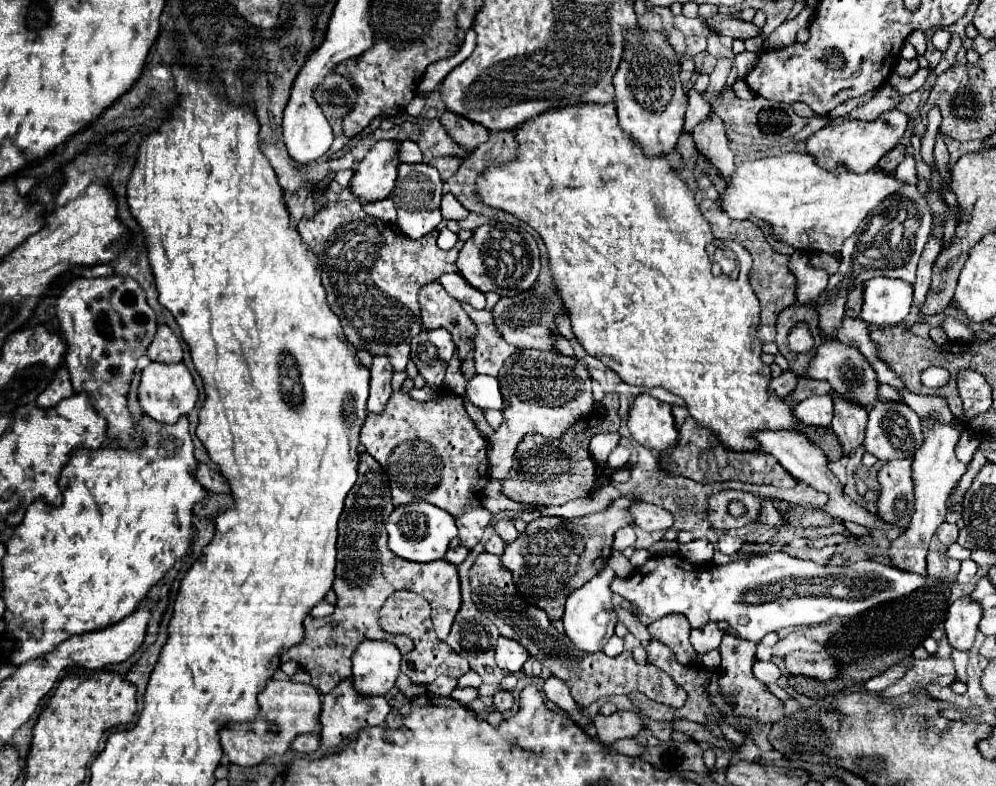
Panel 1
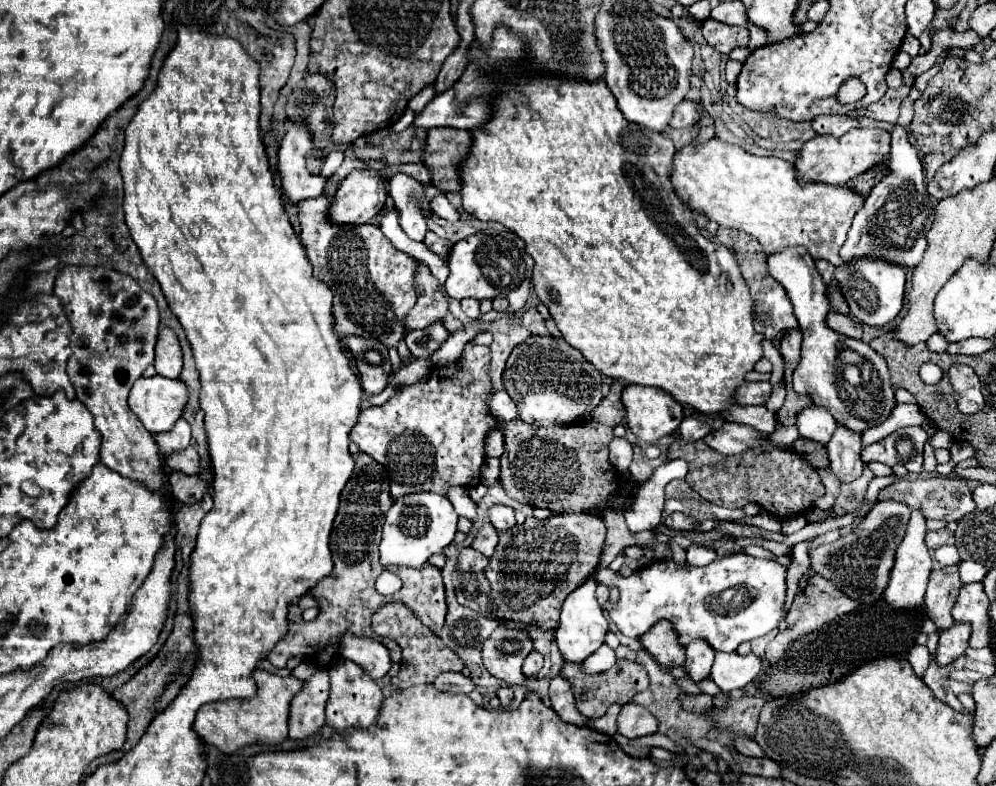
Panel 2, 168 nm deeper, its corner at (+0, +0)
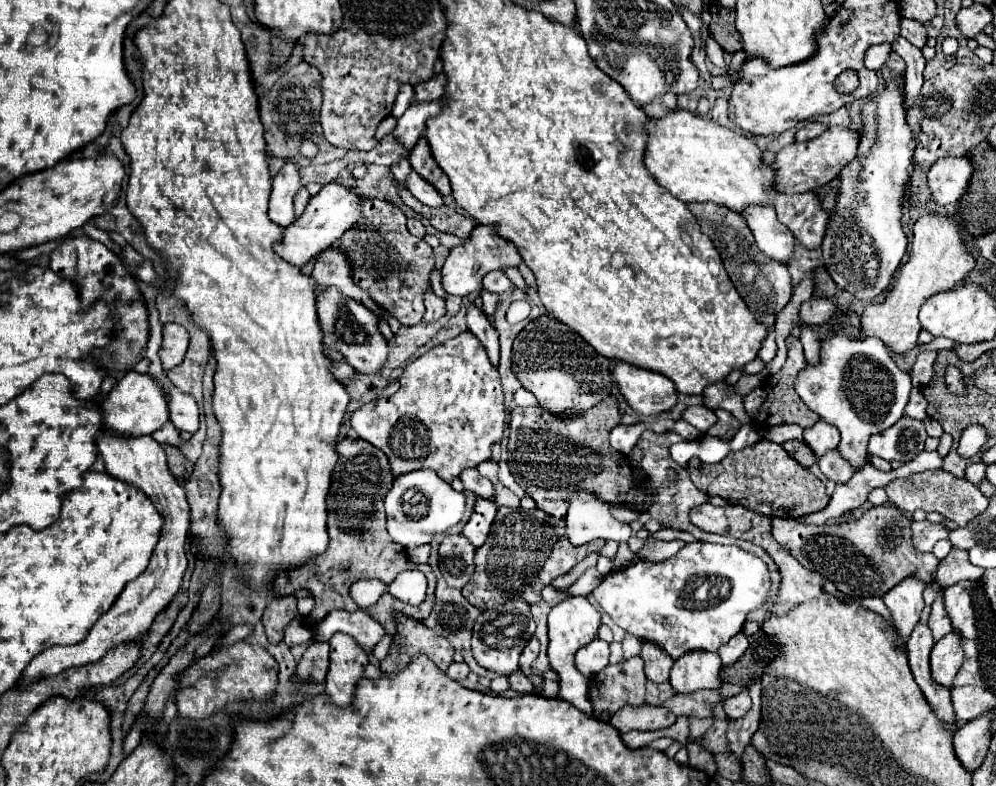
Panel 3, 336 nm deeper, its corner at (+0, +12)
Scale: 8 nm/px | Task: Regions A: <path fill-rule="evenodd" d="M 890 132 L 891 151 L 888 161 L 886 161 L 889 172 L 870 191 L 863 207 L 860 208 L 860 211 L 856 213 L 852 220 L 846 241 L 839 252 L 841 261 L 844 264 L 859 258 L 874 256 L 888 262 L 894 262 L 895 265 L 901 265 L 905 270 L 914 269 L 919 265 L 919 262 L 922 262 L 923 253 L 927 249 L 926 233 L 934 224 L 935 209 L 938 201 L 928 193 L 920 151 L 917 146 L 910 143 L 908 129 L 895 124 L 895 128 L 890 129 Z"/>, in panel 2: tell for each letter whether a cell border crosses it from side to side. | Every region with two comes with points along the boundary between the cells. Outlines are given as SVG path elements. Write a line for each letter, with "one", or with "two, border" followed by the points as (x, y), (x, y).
A: one

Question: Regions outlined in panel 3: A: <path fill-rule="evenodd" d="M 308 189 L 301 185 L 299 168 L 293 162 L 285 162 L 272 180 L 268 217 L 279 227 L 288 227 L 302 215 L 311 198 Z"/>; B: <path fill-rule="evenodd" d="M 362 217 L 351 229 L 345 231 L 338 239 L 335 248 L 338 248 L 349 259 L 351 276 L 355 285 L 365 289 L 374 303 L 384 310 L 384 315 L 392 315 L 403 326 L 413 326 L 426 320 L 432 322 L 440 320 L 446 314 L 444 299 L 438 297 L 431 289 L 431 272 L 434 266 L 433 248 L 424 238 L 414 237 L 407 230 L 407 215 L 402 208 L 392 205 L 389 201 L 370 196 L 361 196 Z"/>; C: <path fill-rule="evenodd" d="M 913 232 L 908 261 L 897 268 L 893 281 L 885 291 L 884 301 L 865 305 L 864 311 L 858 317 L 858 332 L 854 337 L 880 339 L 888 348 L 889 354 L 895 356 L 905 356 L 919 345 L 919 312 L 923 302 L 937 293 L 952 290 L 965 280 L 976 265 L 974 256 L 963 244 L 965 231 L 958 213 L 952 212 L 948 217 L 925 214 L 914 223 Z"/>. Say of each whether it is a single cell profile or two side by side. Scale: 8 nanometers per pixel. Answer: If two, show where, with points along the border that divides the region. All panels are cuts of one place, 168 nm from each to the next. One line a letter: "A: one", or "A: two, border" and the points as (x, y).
A: two, border (302, 186), (292, 198), (292, 208), (296, 216)
B: two, border (430, 288), (422, 295), (424, 304), (423, 319)
C: one

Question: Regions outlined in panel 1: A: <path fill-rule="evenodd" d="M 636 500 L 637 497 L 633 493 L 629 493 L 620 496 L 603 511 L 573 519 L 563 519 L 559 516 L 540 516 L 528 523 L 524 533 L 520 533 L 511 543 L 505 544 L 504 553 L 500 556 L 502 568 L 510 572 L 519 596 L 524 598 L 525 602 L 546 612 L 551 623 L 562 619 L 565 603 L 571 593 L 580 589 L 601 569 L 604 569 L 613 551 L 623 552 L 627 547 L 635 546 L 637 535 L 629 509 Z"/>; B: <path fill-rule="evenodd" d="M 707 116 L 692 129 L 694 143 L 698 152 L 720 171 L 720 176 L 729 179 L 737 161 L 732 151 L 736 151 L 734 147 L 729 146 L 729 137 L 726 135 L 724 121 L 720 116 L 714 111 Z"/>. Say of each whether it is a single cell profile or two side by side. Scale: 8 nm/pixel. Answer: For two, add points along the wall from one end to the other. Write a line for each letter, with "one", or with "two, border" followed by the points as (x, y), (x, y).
A: two, border (632, 526), (622, 527), (612, 537), (612, 548), (614, 550)
B: one

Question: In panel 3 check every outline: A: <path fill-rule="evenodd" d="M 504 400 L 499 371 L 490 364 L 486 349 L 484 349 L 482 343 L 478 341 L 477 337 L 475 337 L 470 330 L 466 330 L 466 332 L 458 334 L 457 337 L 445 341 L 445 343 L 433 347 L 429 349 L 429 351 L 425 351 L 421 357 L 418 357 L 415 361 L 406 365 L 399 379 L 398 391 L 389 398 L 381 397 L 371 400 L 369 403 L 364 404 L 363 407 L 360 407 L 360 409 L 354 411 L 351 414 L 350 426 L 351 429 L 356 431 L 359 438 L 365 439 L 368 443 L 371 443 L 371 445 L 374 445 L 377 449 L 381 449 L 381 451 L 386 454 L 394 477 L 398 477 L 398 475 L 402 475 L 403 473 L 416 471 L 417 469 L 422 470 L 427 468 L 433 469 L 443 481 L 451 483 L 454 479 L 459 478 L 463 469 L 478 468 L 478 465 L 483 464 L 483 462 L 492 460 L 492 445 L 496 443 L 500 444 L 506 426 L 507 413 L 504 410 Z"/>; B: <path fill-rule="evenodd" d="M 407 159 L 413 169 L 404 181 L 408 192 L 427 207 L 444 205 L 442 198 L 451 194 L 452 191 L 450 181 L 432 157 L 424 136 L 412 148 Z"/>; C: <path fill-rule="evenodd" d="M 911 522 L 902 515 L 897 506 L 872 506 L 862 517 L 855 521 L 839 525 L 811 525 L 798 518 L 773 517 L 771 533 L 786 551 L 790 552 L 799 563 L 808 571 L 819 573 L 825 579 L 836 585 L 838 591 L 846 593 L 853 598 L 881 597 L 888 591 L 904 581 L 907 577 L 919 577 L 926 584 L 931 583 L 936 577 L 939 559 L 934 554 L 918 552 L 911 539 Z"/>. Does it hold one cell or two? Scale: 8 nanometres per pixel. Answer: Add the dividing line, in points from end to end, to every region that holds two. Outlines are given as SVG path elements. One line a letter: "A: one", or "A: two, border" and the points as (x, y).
A: one
B: two, border (413, 169), (427, 180), (442, 197)
C: one

